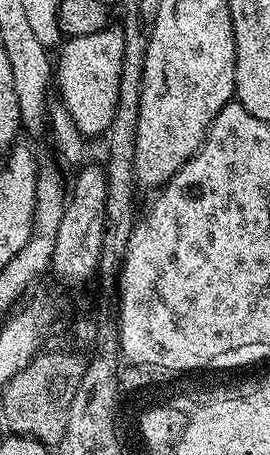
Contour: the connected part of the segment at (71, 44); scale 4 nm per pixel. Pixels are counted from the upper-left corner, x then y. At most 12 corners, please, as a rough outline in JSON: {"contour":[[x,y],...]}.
{"contour":[[119,27],[62,42],[61,108],[84,138],[113,123],[125,39]]}

